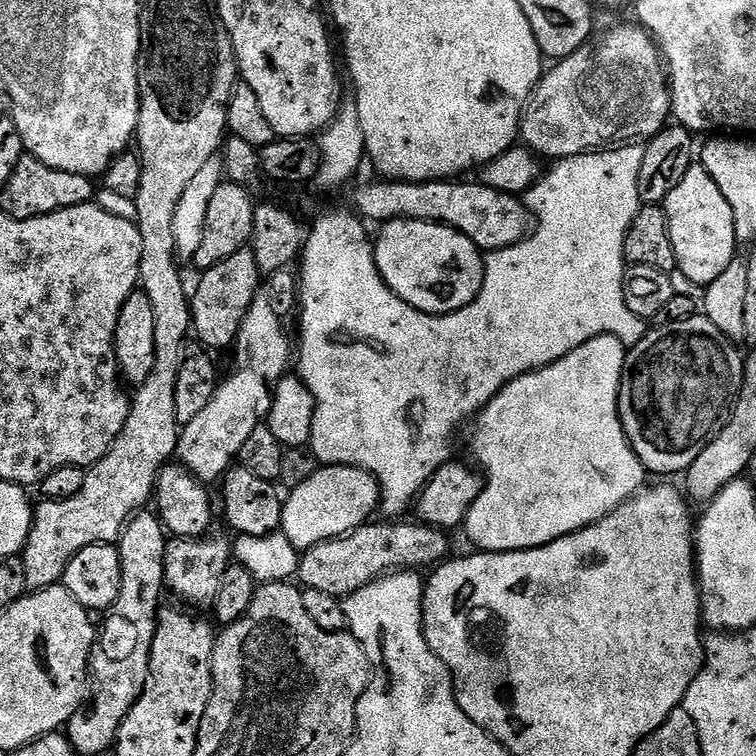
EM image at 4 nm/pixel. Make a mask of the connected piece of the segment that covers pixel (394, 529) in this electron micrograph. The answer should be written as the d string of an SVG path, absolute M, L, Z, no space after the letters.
M369 522L345 536L307 549L299 559L299 581L301 579L307 588L343 598L392 571L428 568L441 563L449 555L449 535L441 528L423 522L376 523Z

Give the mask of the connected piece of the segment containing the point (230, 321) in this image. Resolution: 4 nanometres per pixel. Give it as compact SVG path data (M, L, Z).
M251 247L238 250L218 266L203 269L200 285L191 293L192 332L195 339L213 353L231 349L242 330L242 322L254 302L262 283L262 273Z

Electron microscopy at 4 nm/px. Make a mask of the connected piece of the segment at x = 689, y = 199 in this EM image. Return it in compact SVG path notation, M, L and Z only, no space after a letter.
M693 163L686 174L682 174L682 182L670 190L662 207L668 219L670 242L674 246L679 275L699 286L714 282L714 278L719 278L722 270L726 270L738 254L733 214L726 198L722 198L722 190L718 190L718 182L710 178L703 164Z

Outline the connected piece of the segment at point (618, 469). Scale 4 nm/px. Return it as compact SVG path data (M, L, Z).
M613 336L594 338L590 342L580 344L558 362L547 364L545 368L537 368L535 372L527 372L511 380L471 421L472 437L469 438L468 444L472 447L472 456L477 460L475 463L482 469L484 479L484 488L474 502L474 506L468 511L466 521L468 536L477 544L475 546L477 549L485 552L524 552L527 548L537 548L543 544L549 544L566 534L574 534L594 522L598 522L603 516L613 512L622 502L626 502L645 487L644 463L636 457L636 451L633 450L632 443L626 438L624 427L620 421L620 379L624 369L625 355L626 345L618 338Z

